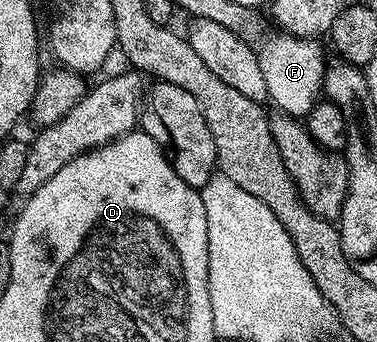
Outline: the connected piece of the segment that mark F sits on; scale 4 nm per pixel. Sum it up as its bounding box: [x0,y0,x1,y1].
[257,31,329,119]

